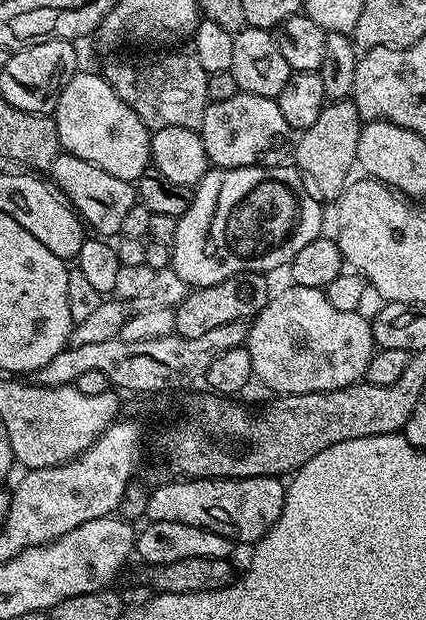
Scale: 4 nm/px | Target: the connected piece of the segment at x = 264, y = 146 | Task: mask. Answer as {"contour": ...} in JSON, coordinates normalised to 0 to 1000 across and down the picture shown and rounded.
{"contour":[[[559,147],[552,158],[533,165],[495,165],[481,174],[477,197],[467,208],[477,235],[486,242],[493,266],[505,271],[646,271],[667,266],[683,239],[683,208],[648,160],[636,155],[601,155],[587,148]]]}

